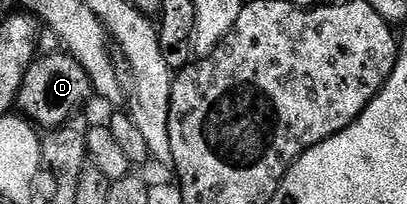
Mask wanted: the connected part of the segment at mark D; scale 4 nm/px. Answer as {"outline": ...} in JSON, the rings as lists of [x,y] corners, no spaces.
{"outline":[[[66,52],[57,54],[43,54],[36,57],[31,67],[25,72],[25,80],[21,80],[19,97],[17,99],[17,110],[22,117],[36,127],[44,131],[56,130],[58,126],[63,126],[70,118],[76,117],[79,110],[87,101],[93,98],[90,77],[86,74],[84,68]]]}

